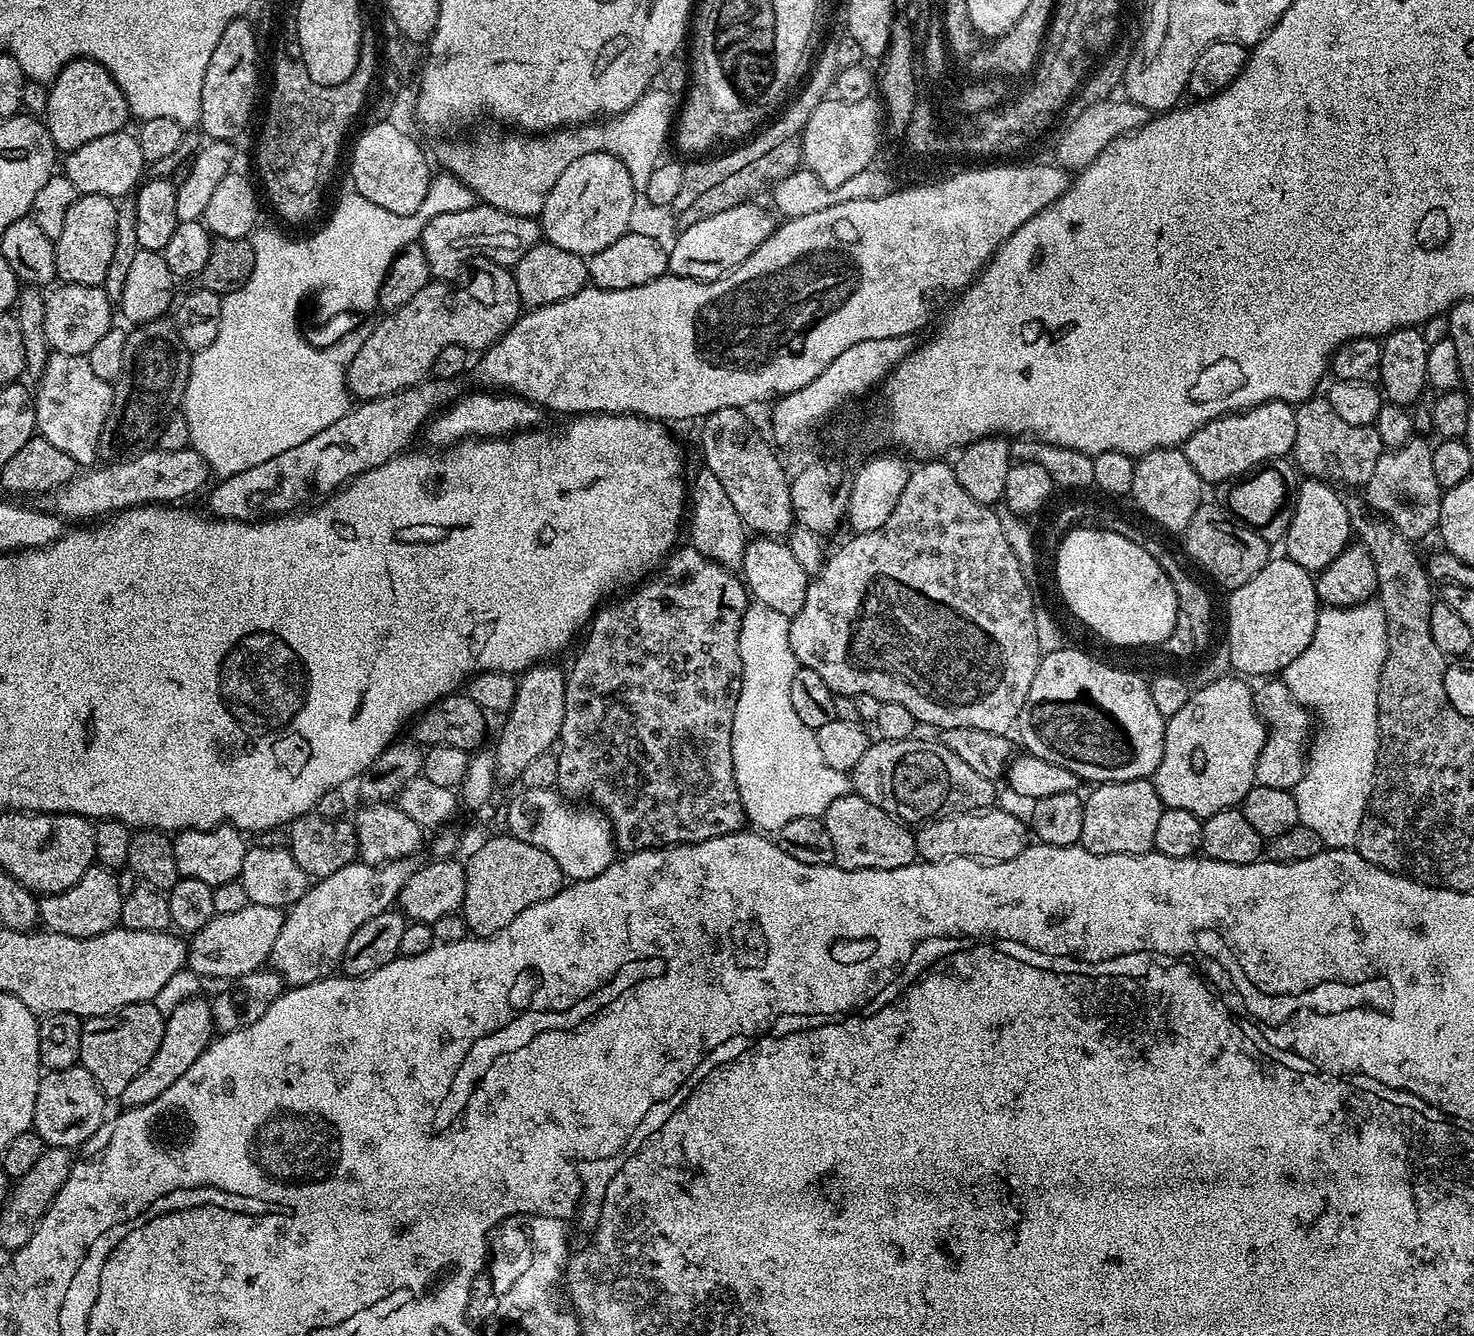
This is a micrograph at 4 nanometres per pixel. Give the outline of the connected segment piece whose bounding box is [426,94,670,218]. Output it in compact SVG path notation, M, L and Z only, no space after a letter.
M645 94L634 107L617 115L613 124L606 125L604 132L600 128L588 128L592 126L576 126L571 130L556 130L551 134L492 136L489 140L476 140L473 144L444 144L440 148L440 164L461 181L454 176L433 175L426 194L426 205L437 204L435 207L439 211L458 214L458 210L472 207L473 192L476 198L498 210L536 218L542 206L546 206L546 194L550 194L562 170L566 170L566 166L570 166L570 162L582 154L602 152L605 149L612 151L627 166L632 183L642 190L646 182L650 182L653 168L665 155L664 135L670 132L670 124L668 126L664 120L652 120L651 112L651 95Z

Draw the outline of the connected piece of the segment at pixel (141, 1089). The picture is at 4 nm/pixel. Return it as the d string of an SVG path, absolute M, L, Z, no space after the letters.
M200 999L186 1000L166 1016L158 1054L154 1054L154 1058L150 1058L146 1070L142 1070L142 1074L138 1074L138 1078L129 1082L126 1090L122 1090L122 1094L118 1098L124 1108L137 1108L146 1106L146 1102L154 1102L154 1098L158 1098L158 1094L170 1090L170 1086L174 1086L174 1082L178 1082L178 1078L182 1078L182 1074L186 1074L186 1070L190 1070L190 1066L194 1066L194 1062L198 1062L198 1058L212 1043L214 1039L212 1005L207 999Z

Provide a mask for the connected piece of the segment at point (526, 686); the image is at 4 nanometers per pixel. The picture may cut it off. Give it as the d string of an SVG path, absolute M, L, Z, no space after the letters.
M542 662L527 671L521 673L517 681L515 701L511 710L505 713L504 726L500 738L494 747L494 758L496 762L496 776L499 783L515 783L519 781L522 771L531 763L532 759L538 758L539 755L551 751L559 741L562 728L562 719L565 718L565 682L567 675L565 671L551 664Z

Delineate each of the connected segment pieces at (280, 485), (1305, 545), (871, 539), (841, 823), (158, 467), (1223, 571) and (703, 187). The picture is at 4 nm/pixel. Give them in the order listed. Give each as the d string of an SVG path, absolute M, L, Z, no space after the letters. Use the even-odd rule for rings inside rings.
M428 378L406 390L395 392L392 396L357 403L349 407L348 413L338 418L338 422L333 422L332 425L326 426L326 430L314 434L314 438L306 438L302 446L294 446L275 458L261 462L258 466L250 466L250 470L242 470L242 474L223 477L217 483L220 485L208 496L207 511L216 518L256 522L261 518L292 514L313 502L323 501L331 497L333 492L343 488L355 476L361 476L364 472L377 468L405 451L411 445L408 443L415 438L416 431L419 428L421 431L433 416L457 399L456 387L457 385L450 380Z
M1311 478L1301 479L1296 490L1296 505L1282 548L1288 551L1285 552L1287 559L1313 574L1319 574L1323 568L1328 568L1330 562L1334 562L1334 558L1338 558L1338 554L1342 554L1342 550L1348 547L1354 536L1345 497L1340 497L1336 492L1339 491L1325 480Z
M928 458L917 468L913 467L908 474L908 481L902 490L902 498L898 498L898 506L894 506L890 518L878 526L878 530L857 532L836 553L829 555L824 561L824 568L808 585L806 602L802 602L802 610L788 621L790 626L790 650L794 650L796 663L801 668L814 670L814 674L822 677L822 682L830 686L834 694L855 697L858 694L874 694L881 702L898 702L898 706L906 706L910 714L921 725L929 724L935 730L953 728L954 726L971 726L973 730L990 730L1008 734L1017 727L1020 711L1026 702L1026 694L1030 694L1030 682L1034 682L1034 674L1038 674L1038 666L1042 653L1038 646L1038 634L1034 631L1034 614L1038 601L1032 597L1028 589L1026 569L1018 562L1002 532L1002 525L996 517L995 507L979 504L962 490L958 478L954 478L952 464L940 458Z
M849 794L830 802L824 811L823 822L830 834L830 842L834 842L835 865L847 872L854 870L894 870L917 859L916 838L913 829L903 820L874 806L874 802L866 802L866 798Z
M158 446L147 452L139 452L127 460L113 460L81 471L68 484L35 497L35 507L41 512L50 512L65 521L88 522L91 516L104 518L109 514L136 508L139 504L175 505L192 496L210 480L207 462L192 447L182 450L162 450Z
M1201 503L1200 509L1190 518L1190 526L1182 533L1184 552L1216 584L1231 590L1250 582L1258 570L1262 570L1270 559L1270 545L1248 525L1233 518L1223 507Z
M825 43L808 76L810 78L808 85L804 88L804 93L802 93L765 132L761 132L761 130L757 131L751 138L745 139L739 146L734 147L736 149L734 149L733 152L724 152L721 156L714 157L713 160L704 160L708 158L696 158L691 161L693 164L690 164L690 162L684 164L682 187L678 190L678 198L674 198L674 202L670 206L671 215L675 217L677 214L682 214L684 208L692 208L704 194L708 194L712 188L716 188L716 186L720 186L722 182L726 182L726 180L724 180L726 176L730 176L730 174L734 174L736 170L748 166L750 162L754 162L756 158L760 158L764 152L768 152L770 148L774 148L778 142L786 142L786 138L788 138L790 134L800 134L803 132L812 111L820 105L821 100L825 99L825 97L833 91L837 71L838 65L836 62L835 43Z

